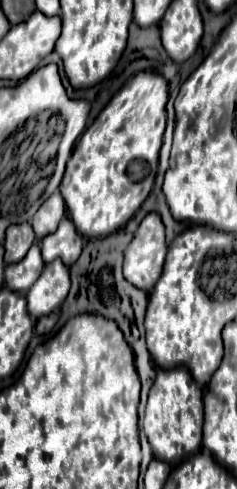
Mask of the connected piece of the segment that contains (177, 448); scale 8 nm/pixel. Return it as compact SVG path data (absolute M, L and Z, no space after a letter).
M186 368L158 370L158 378L154 380L154 386L150 390L144 416L144 432L152 446L154 458L168 464L178 464L184 460L184 456L200 450L202 422L202 390L194 382L194 378L190 378L190 372Z

